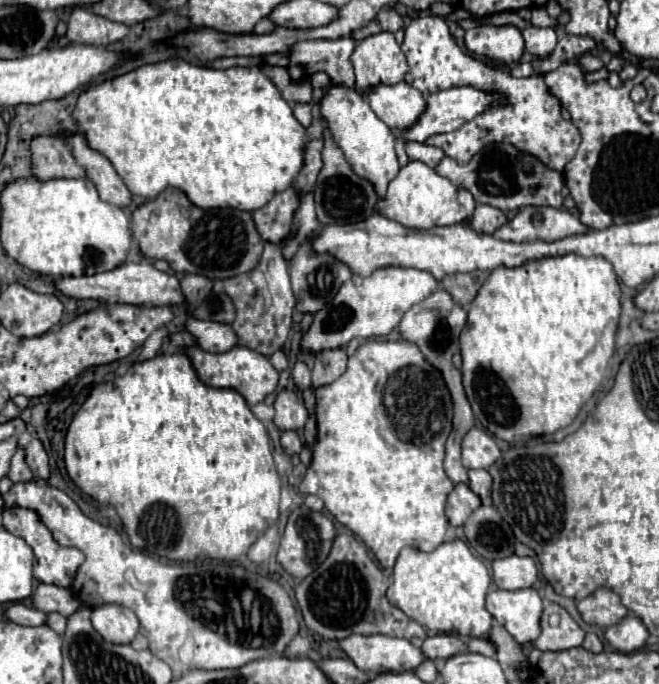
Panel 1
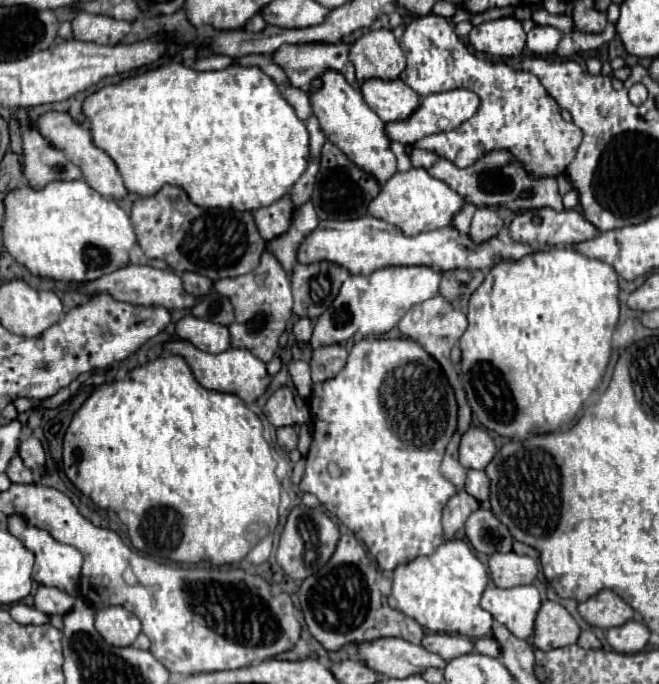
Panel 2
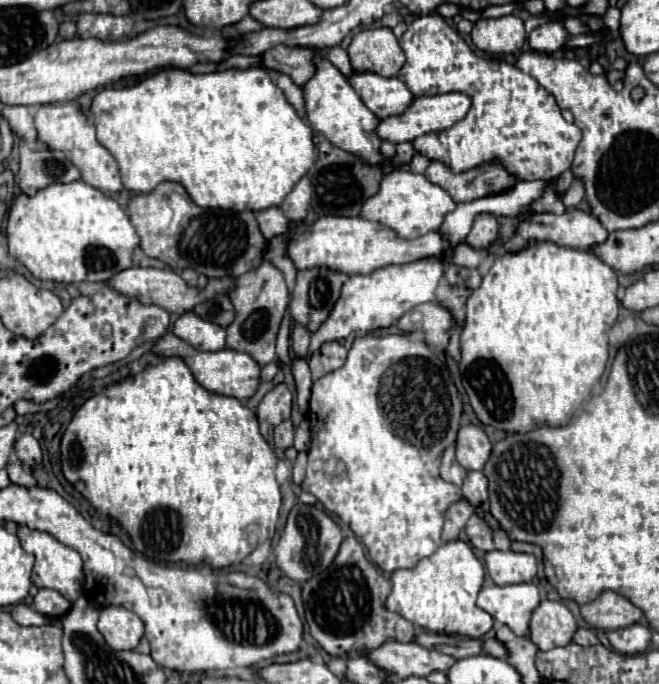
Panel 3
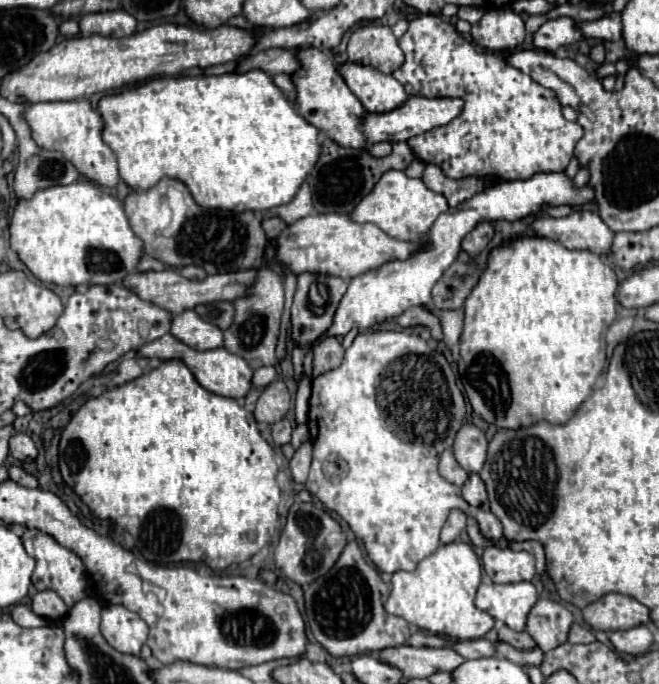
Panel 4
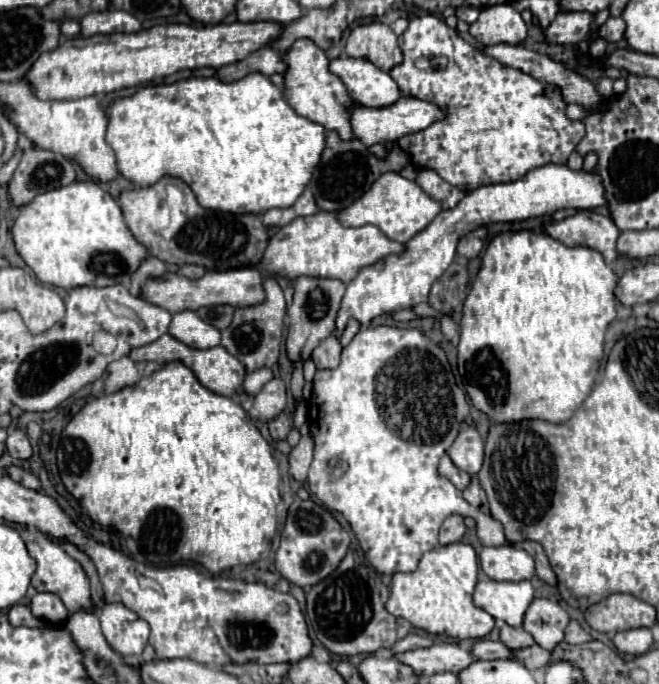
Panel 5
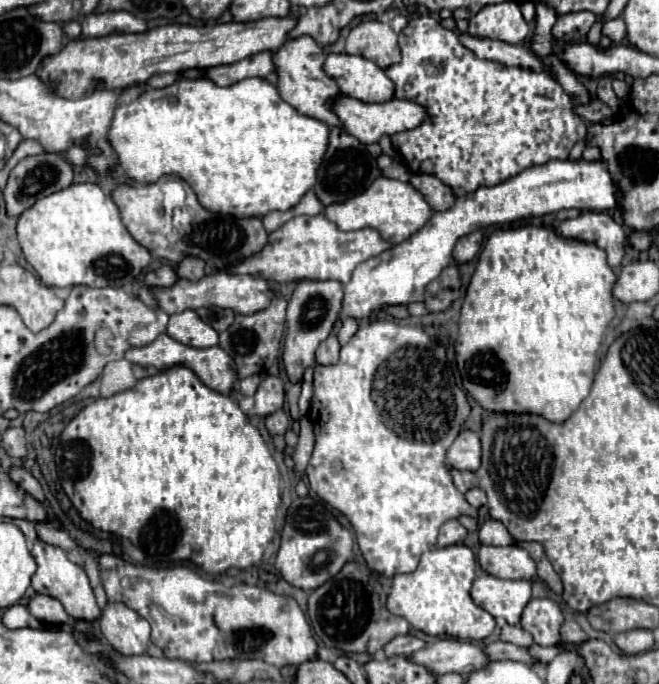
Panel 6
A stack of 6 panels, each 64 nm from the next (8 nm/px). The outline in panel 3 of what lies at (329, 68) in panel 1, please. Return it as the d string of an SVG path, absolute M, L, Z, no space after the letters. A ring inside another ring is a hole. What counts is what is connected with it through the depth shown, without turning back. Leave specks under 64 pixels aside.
M274 46L262 54L262 64L266 70L288 74L298 86L308 82L314 74L314 52L310 48L298 46ZM334 46L330 48L326 54L324 54L344 76L350 76L352 74L352 66L350 66L350 60L348 60L348 54L346 50L342 50L340 46Z

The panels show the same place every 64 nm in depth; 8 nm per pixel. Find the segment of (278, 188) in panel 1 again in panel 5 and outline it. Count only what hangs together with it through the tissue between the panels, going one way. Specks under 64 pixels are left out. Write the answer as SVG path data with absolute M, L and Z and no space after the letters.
M258 72L230 84L218 82L218 78L188 78L164 86L146 86L134 96L112 102L108 120L106 142L116 152L118 170L124 178L152 186L162 176L176 176L192 188L200 206L232 214L290 208L308 186L326 144L326 128L298 116L284 100L282 90Z

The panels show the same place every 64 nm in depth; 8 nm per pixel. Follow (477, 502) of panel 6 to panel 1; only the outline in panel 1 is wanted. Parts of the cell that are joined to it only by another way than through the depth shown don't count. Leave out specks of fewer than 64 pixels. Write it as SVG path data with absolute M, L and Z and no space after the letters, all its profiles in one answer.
M468 470L468 486L474 494L478 494L482 500L486 500L490 496L490 488L492 488L492 478L490 478L488 470Z

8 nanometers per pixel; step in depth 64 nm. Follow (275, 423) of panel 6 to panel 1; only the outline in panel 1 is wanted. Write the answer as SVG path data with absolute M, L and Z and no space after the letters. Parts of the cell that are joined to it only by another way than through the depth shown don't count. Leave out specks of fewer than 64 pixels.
M286 430L286 432L280 434L280 446L284 448L284 452L288 456L294 456L294 454L300 454L302 440L300 440L300 436L294 430Z

